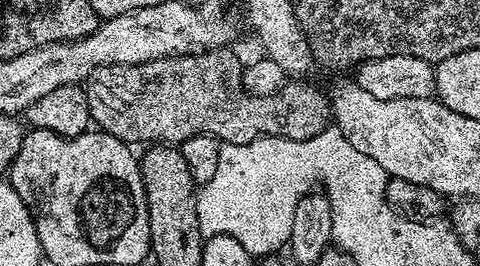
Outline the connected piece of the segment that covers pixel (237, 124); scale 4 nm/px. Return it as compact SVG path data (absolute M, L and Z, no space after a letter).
M214 48L212 50L203 50L196 54L177 54L174 58L156 58L150 62L143 64L135 64L134 66L104 66L95 72L91 72L91 76L86 78L83 83L83 93L87 103L87 109L91 115L92 121L98 122L100 129L106 134L115 136L119 140L130 144L136 142L145 142L144 144L180 144L188 140L196 134L213 134L216 138L221 139L225 144L247 144L254 142L260 138L290 138L291 140L311 140L311 136L319 136L319 132L330 129L331 113L330 99L320 94L313 86L308 86L308 81L293 80L293 90L289 90L289 98L285 98L285 102L281 102L281 98L276 98L274 94L271 96L255 96L248 94L243 84L243 69L239 64L238 51L233 48Z

